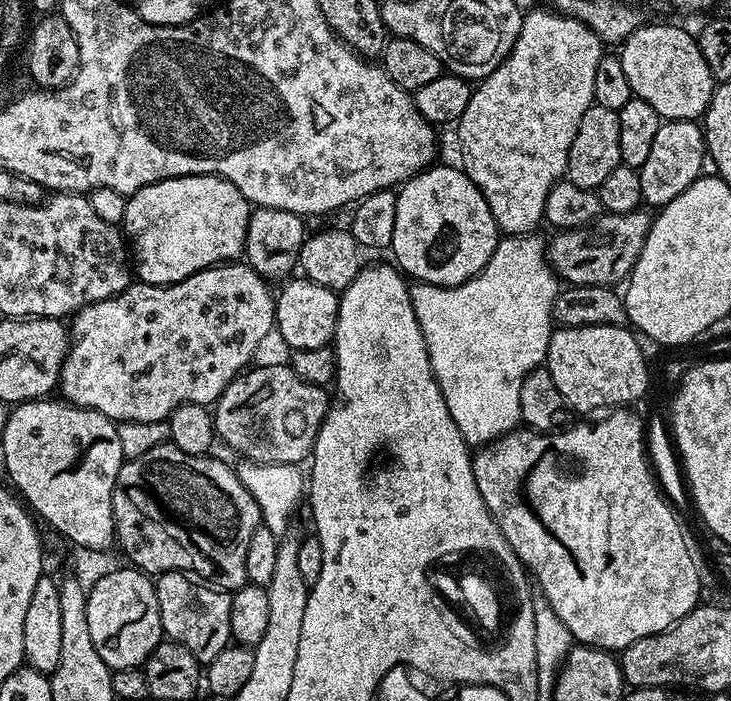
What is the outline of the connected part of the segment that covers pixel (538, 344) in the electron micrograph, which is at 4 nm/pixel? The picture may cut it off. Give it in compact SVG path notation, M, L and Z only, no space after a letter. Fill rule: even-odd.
M501 235L498 246L490 258L490 262L486 262L486 266L477 276L462 282L458 286L443 288L442 286L416 282L410 288L414 314L418 318L418 326L422 330L422 338L426 342L426 350L430 358L430 366L434 370L434 378L442 390L442 398L446 398L446 408L450 410L450 416L454 418L454 422L458 422L458 430L462 430L462 438L469 446L490 444L493 440L498 440L500 437L505 436L507 432L513 431L521 423L520 399L522 398L522 382L535 368L541 367L548 359L548 347L550 346L550 338L554 331L552 311L554 310L554 302L562 290L562 284L556 273L552 271L552 265L548 263L545 237L542 238L536 235Z

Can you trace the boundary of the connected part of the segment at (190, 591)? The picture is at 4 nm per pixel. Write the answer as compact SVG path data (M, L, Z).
M181 571L157 575L154 583L165 637L186 646L186 650L190 650L190 654L194 654L194 658L199 660L201 665L207 666L211 660L218 658L218 654L222 654L222 650L227 648L232 640L231 595L207 583L197 582L191 575Z

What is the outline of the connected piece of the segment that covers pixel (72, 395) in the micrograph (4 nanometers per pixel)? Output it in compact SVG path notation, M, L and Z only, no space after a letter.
M225 262L216 265L215 268L204 268L200 272L190 274L190 278L186 278L177 284L133 282L117 296L111 296L102 302L87 304L75 313L70 320L68 357L64 360L64 365L60 371L59 395L69 404L77 404L79 408L93 408L96 412L102 413L103 416L109 416L111 420L117 422L126 420L133 420L134 422L167 420L179 404L215 405L231 380L236 379L253 363L252 355L259 350L260 343L268 335L273 335L276 322L276 296L274 295L274 288L273 292L272 288L273 285L265 280L263 276L259 276L247 262Z

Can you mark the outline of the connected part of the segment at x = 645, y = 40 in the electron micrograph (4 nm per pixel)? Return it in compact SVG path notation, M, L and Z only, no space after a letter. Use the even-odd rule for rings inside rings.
M641 23L618 48L622 70L635 99L650 102L664 120L699 121L712 101L714 81L706 58L702 58L700 41L676 24Z

